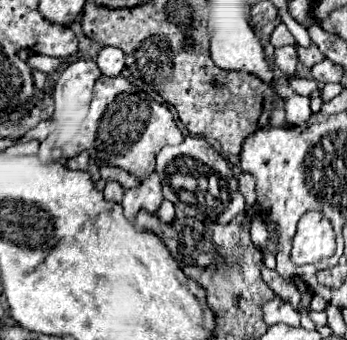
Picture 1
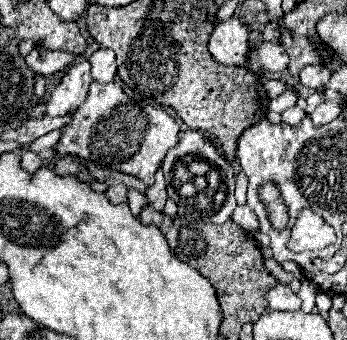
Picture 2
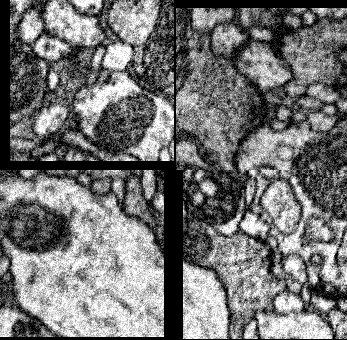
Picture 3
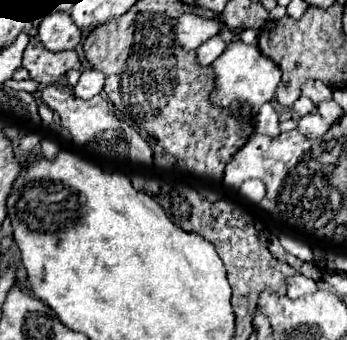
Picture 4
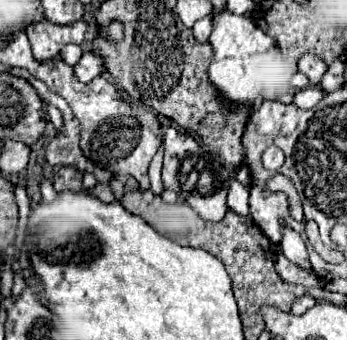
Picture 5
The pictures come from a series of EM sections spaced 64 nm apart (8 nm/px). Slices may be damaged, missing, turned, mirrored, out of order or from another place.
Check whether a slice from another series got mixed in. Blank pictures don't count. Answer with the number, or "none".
none

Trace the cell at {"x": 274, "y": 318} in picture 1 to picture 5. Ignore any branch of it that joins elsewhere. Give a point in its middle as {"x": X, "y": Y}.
{"x": 303, "y": 304}

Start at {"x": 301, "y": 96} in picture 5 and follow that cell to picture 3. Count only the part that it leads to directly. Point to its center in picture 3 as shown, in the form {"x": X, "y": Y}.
{"x": 320, "y": 123}

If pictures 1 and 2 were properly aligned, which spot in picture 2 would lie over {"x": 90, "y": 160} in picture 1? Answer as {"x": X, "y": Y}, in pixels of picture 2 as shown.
{"x": 87, "y": 164}

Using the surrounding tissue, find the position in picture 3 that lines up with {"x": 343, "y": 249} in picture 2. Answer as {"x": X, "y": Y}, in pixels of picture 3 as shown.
{"x": 346, "y": 248}

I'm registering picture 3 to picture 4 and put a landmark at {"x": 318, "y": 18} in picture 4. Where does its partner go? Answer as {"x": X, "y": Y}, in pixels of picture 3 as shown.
{"x": 332, "y": 31}

